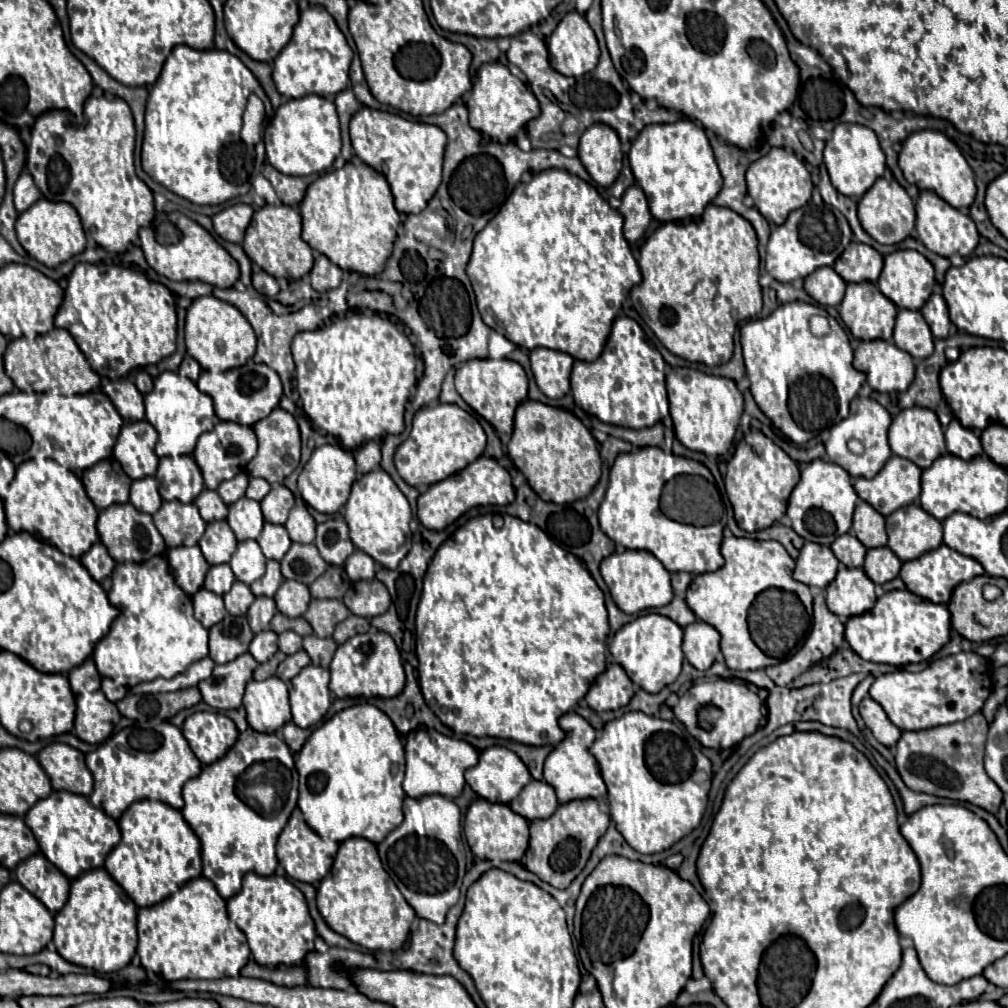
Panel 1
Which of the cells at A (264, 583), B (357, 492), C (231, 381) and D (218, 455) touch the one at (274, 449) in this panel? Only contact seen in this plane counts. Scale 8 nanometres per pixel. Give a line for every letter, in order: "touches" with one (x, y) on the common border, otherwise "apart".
A: apart
B: apart
C: touches (266, 416)
D: touches (257, 448)

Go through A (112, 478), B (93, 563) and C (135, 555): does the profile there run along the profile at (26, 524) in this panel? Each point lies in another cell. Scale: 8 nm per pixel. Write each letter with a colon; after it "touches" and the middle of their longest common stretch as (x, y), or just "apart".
A: touches (86, 491)
B: touches (89, 549)
C: touches (96, 525)

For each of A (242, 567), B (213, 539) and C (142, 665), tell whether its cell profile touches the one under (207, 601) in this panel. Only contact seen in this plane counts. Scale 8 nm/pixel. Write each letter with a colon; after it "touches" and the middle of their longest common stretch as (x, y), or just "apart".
A: apart
B: apart
C: touches (195, 616)

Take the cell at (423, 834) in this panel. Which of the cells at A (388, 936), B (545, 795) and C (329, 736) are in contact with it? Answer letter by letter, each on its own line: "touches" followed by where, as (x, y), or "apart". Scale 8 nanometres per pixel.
A: touches (394, 883)
B: apart
C: touches (398, 825)

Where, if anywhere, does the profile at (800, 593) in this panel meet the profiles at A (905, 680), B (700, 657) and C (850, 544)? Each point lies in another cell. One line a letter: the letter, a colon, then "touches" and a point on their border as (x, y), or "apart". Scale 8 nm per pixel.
A: apart
B: touches (715, 629)
C: apart

